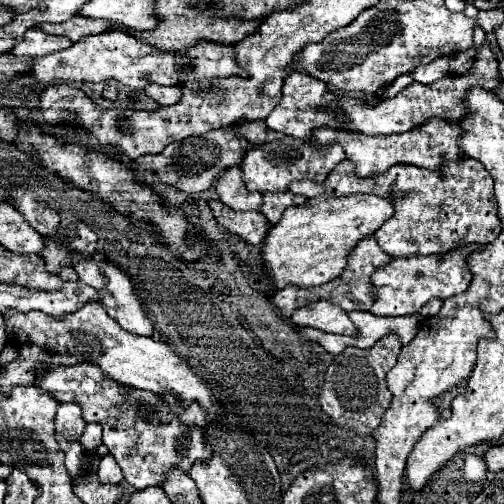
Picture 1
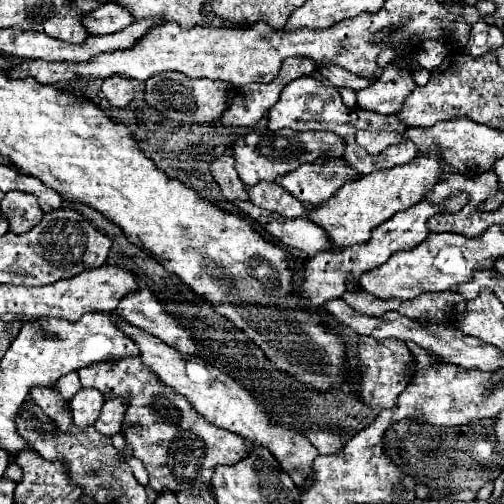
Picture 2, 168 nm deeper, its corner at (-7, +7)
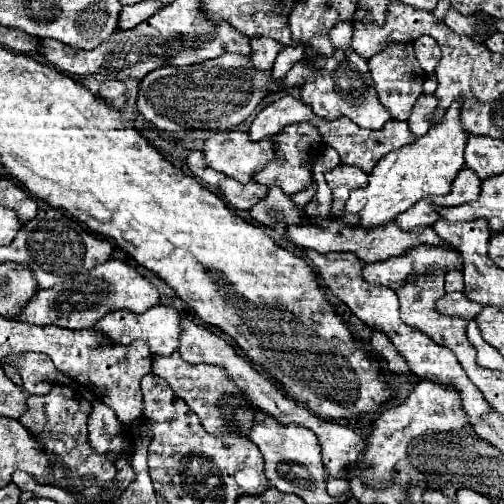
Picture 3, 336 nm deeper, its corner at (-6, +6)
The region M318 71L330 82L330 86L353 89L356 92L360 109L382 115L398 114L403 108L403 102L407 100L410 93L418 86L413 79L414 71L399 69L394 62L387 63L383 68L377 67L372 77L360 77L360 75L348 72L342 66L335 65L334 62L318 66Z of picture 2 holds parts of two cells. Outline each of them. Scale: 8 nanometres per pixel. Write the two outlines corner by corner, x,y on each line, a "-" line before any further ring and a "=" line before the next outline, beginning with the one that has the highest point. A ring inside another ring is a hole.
328,62
325,65
318,66
318,71
323,77
330,82
330,86
348,87
353,89
355,92
360,89
366,89
381,78
382,68
377,67
372,77
360,77
355,73
350,73
347,69
342,66
335,65
334,62
=
394,62
382,68
380,80
375,84
356,91
359,108
382,115
398,114
403,102
417,88
413,72
399,69

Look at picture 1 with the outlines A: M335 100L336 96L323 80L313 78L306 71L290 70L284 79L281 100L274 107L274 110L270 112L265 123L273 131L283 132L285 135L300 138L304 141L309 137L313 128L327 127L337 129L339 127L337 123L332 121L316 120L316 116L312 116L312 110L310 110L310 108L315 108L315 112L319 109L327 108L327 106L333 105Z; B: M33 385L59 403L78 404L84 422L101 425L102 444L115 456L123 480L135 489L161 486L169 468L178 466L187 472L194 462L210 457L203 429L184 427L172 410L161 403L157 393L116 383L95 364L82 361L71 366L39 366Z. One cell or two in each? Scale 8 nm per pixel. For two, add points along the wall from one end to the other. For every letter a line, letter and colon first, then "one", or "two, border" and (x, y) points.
A: one
B: one

